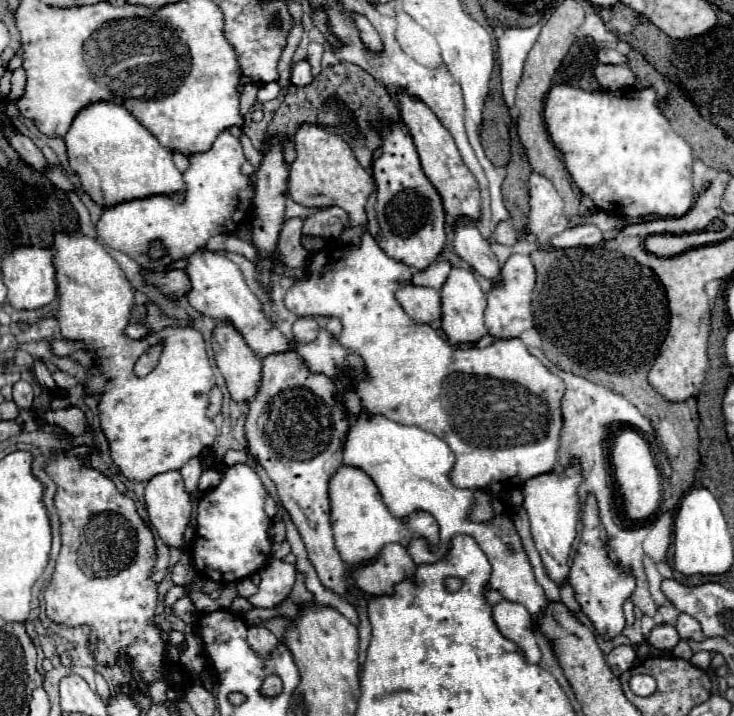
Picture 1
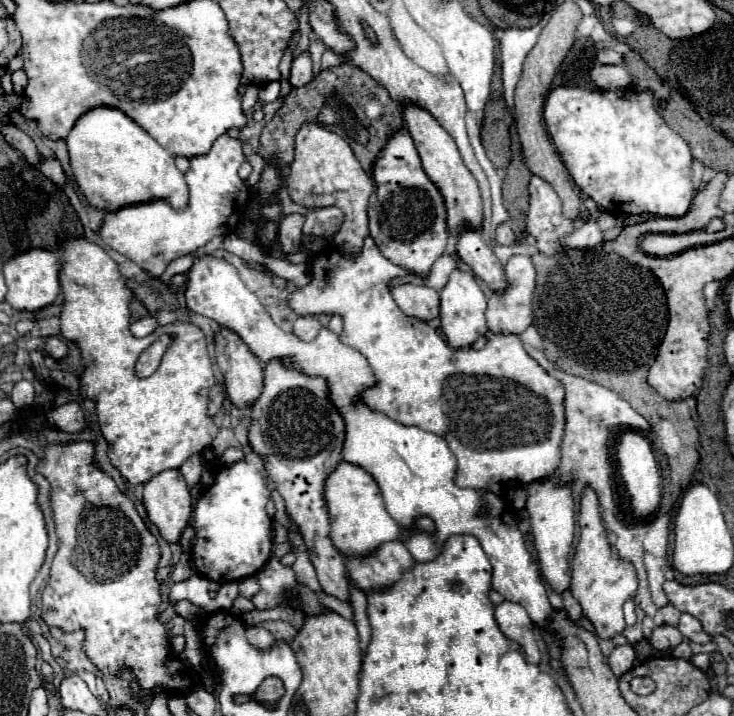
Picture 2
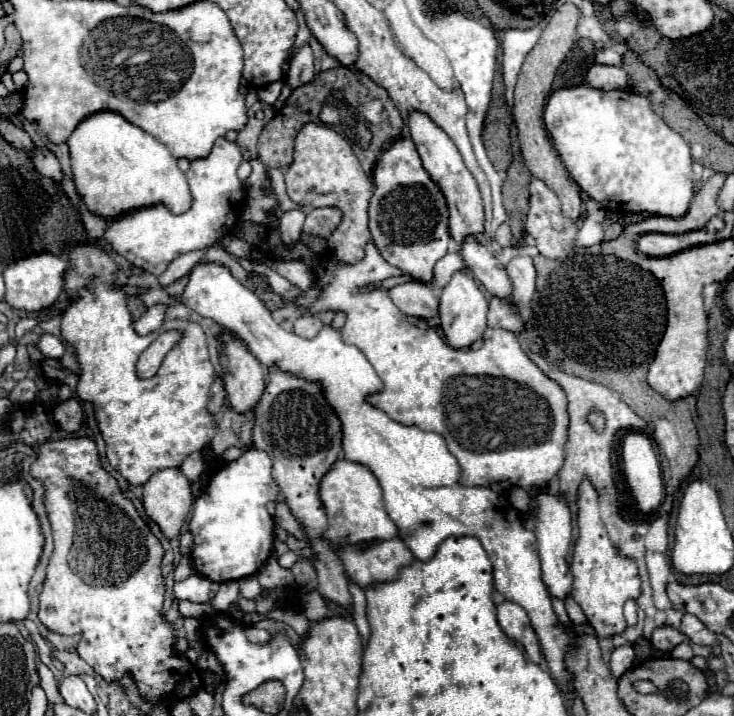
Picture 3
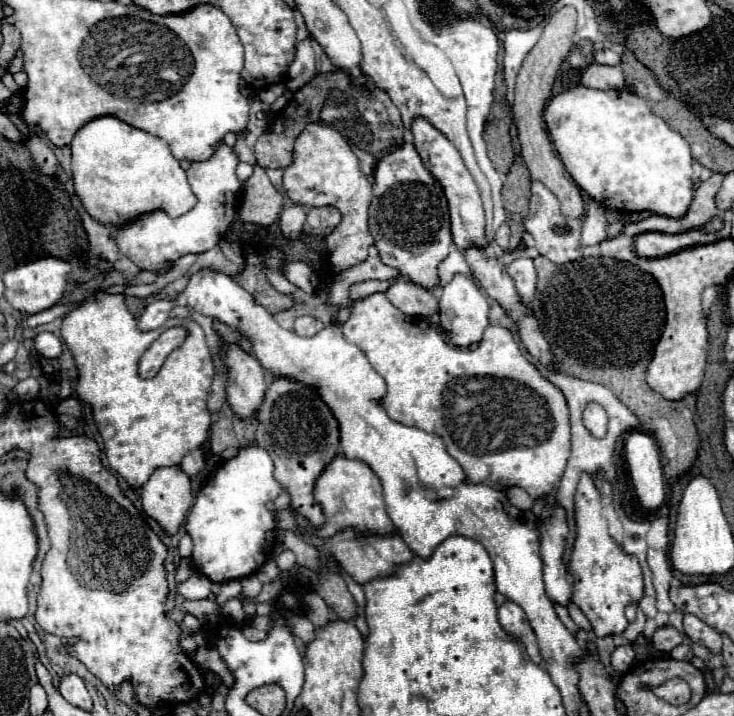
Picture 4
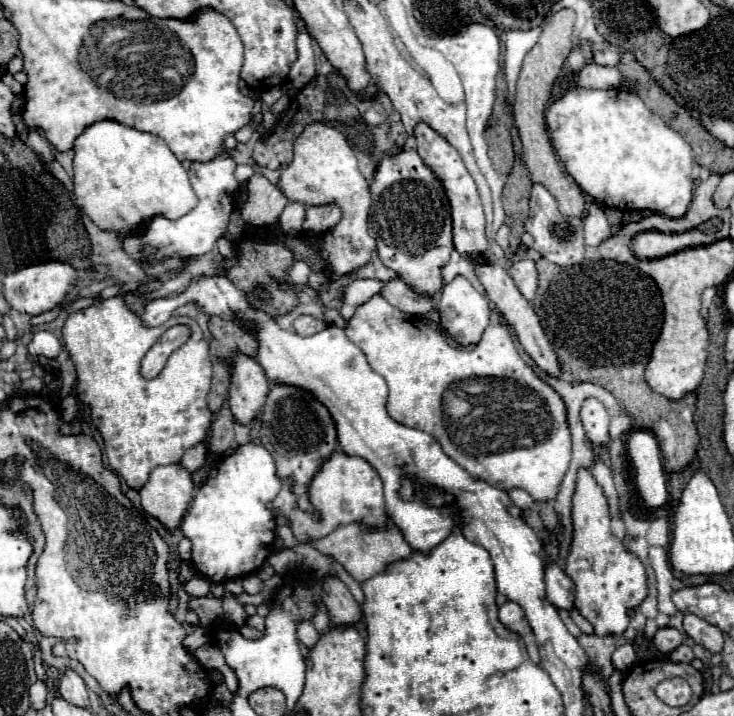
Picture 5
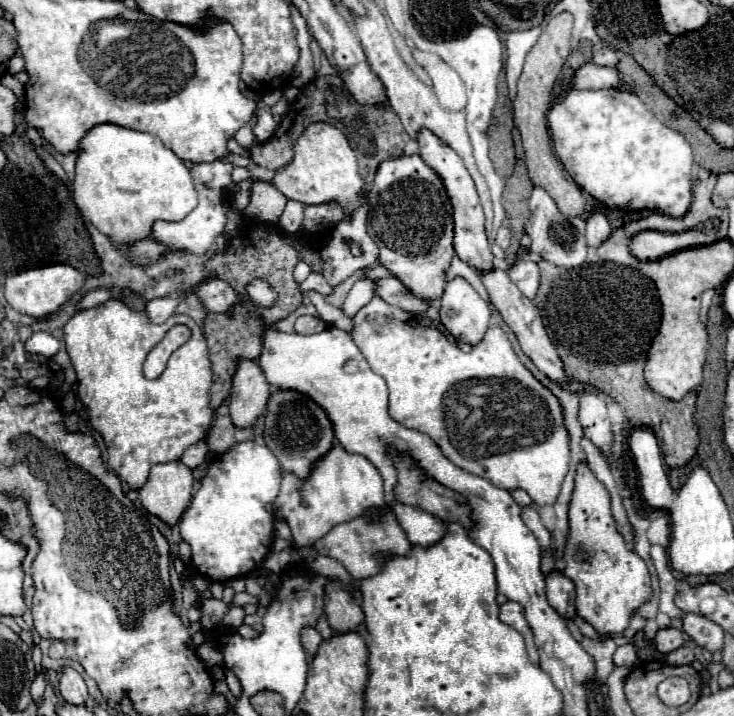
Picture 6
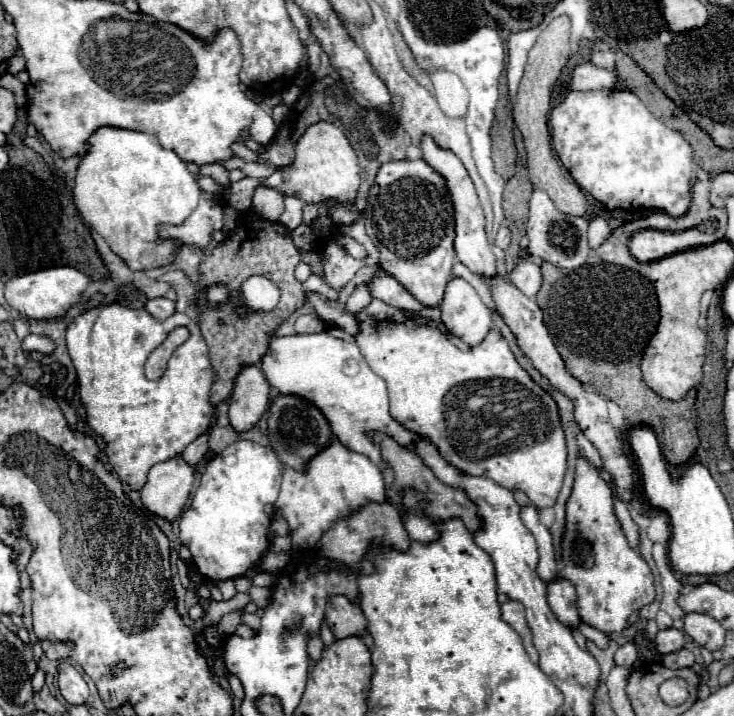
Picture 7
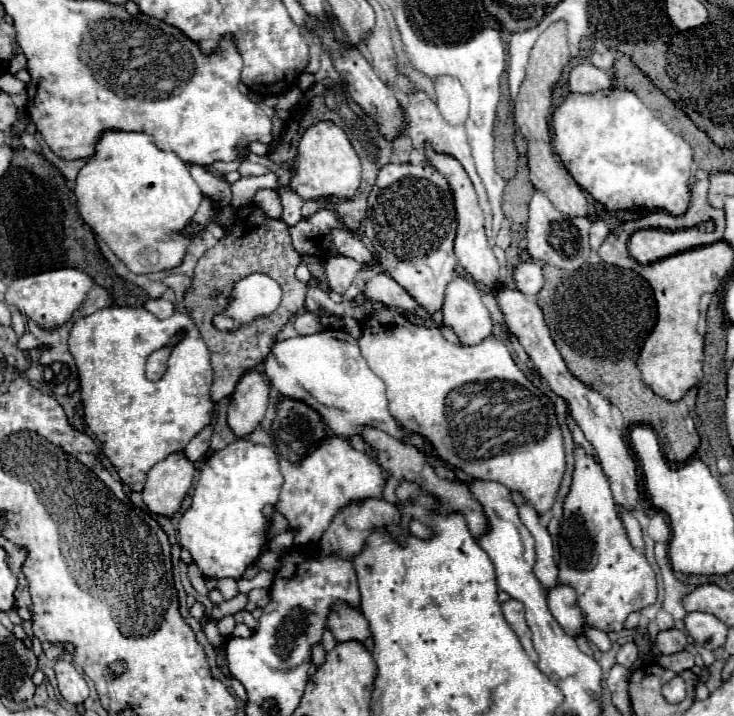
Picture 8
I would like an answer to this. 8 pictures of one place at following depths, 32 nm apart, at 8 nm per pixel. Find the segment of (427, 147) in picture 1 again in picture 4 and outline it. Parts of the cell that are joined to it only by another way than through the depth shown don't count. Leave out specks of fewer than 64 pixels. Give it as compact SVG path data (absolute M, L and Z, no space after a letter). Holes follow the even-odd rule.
M416 118L416 122L412 124L412 136L414 136L414 146L416 146L424 166L442 184L444 194L448 198L454 244L458 246L460 252L464 252L468 248L486 248L488 240L484 236L484 208L482 208L482 200L480 200L478 188L476 188L472 176L470 176L470 172L464 168L460 152L452 146L452 142L442 132L438 132L424 118Z

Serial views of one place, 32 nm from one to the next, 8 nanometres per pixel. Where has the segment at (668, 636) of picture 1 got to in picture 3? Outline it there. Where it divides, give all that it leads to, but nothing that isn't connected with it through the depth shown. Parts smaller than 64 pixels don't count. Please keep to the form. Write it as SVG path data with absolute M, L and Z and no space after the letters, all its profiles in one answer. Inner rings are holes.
M660 626L652 634L652 646L662 652L670 652L672 648L676 648L682 642L684 642L684 634L672 626Z

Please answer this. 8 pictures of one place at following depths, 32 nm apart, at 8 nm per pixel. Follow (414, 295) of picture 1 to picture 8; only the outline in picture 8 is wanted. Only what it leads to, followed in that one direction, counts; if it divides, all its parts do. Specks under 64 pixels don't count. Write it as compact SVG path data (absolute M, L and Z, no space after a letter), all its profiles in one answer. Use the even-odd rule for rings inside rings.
M378 272L376 276L372 276L364 284L362 292L370 302L380 302L390 308L400 308L400 310L408 310L408 312L418 308L418 302L384 272Z

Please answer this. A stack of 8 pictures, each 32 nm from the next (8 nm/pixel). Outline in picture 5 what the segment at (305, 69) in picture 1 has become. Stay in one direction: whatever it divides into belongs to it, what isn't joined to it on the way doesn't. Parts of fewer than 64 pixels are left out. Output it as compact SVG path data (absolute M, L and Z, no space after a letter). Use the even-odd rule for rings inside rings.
M294 14L294 22L298 26L298 60L290 70L290 88L300 90L316 76L316 68L314 68L314 52L310 46L312 36L308 34L304 20L298 14Z

